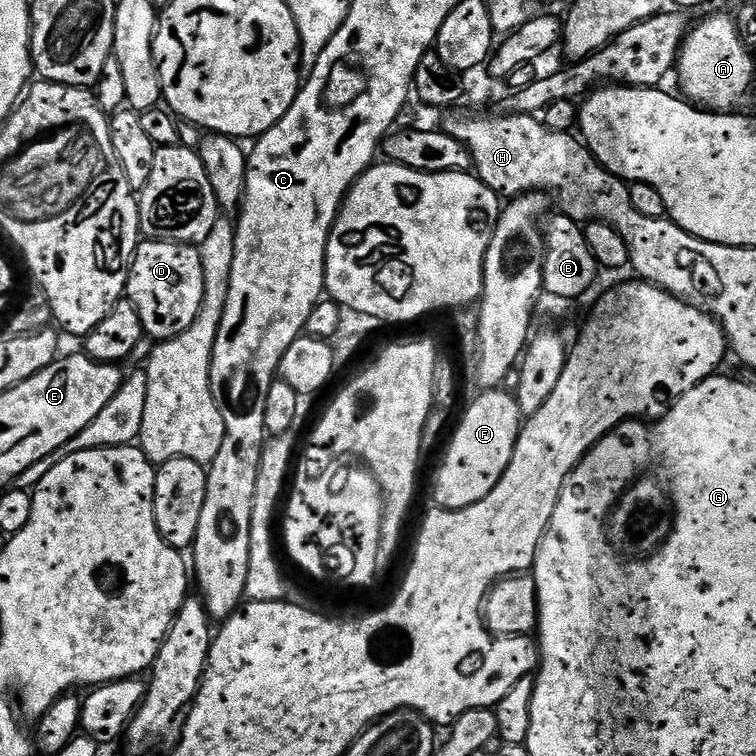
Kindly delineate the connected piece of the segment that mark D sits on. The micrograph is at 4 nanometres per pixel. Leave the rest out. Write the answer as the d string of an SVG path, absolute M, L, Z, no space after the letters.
M141 239L136 247L136 257L132 259L132 269L128 275L127 299L138 310L142 318L145 337L153 341L172 340L178 334L190 330L194 318L198 318L198 310L204 297L204 275L202 274L202 258L200 249L194 244L179 244L169 240Z

